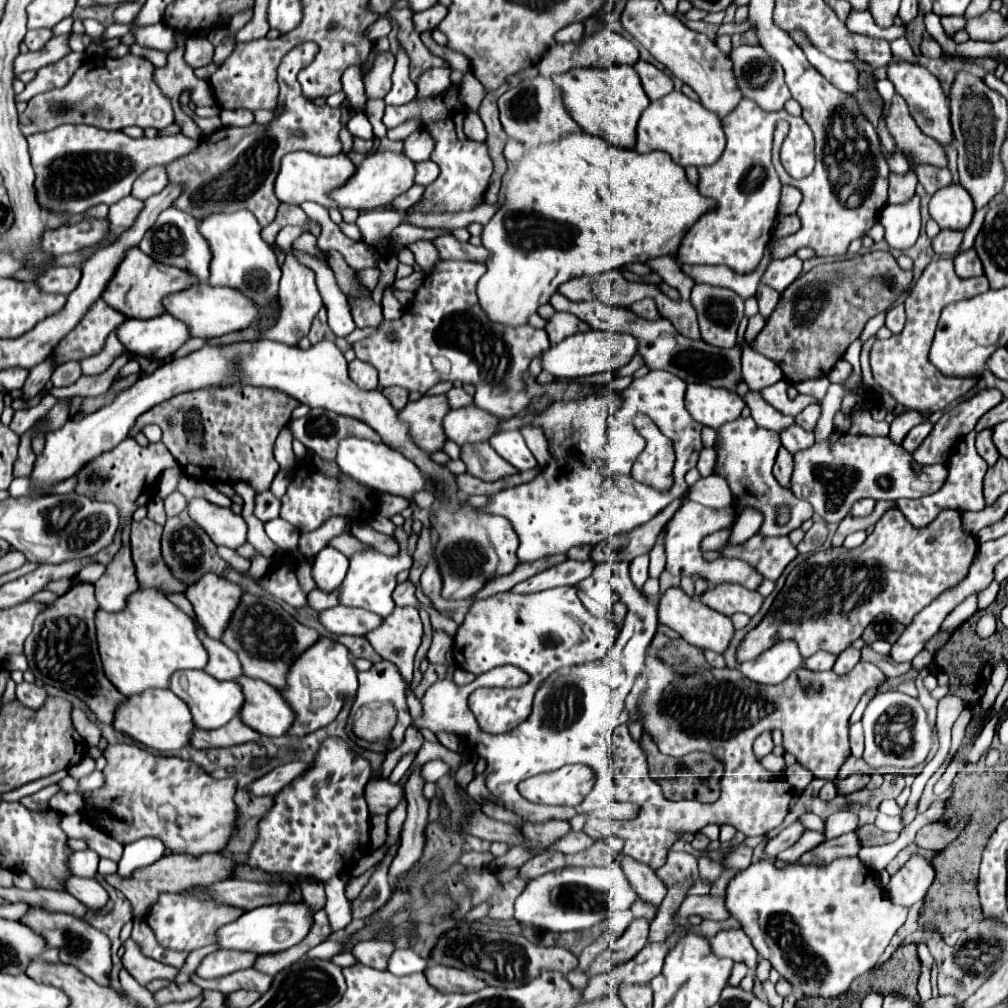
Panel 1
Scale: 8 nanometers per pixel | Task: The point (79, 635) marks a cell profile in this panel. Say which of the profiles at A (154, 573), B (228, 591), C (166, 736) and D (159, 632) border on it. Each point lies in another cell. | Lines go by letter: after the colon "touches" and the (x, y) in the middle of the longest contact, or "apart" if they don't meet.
A: apart
B: apart
C: touches (114, 712)
D: touches (100, 658)

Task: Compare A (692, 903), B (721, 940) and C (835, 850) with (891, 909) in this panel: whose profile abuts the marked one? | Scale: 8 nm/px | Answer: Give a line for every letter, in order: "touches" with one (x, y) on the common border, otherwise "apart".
A: touches (726, 907)
B: touches (751, 941)
C: touches (828, 862)

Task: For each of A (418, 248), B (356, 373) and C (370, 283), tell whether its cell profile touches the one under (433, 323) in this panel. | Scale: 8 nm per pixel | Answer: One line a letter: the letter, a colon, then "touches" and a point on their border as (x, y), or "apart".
A: touches (432, 268)
B: touches (372, 365)
C: apart

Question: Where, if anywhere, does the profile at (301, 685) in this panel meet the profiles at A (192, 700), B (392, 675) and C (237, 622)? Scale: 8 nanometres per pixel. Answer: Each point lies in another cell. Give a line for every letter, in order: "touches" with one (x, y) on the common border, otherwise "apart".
A: apart
B: touches (357, 684)
C: touches (294, 660)

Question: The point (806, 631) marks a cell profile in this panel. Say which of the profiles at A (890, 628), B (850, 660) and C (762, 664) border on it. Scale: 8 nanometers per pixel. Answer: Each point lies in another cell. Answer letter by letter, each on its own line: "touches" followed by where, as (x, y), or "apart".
A: touches (879, 615)
B: touches (843, 649)
C: touches (776, 644)

